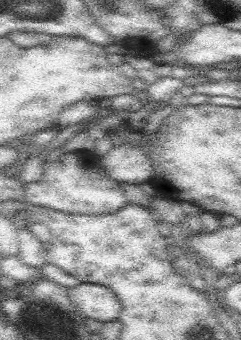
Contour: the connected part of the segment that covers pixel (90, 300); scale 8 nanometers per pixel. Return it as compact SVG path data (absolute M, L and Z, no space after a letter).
M81 283L70 288L68 293L85 317L100 322L119 320L122 305L118 295L109 286Z

